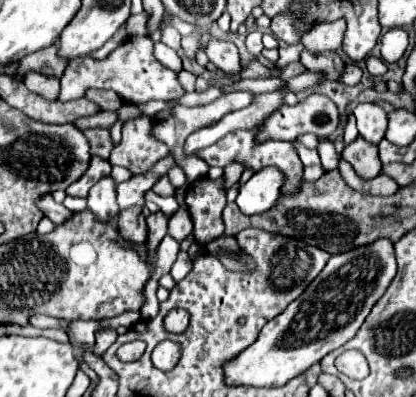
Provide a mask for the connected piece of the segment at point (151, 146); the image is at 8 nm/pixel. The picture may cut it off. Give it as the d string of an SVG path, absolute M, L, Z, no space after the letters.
M148 116L124 122L122 142L110 154L110 162L114 166L124 166L133 175L138 175L168 154L168 148L150 136L150 124Z

